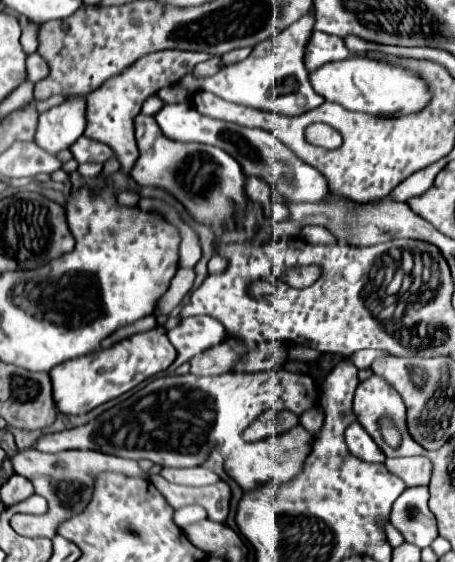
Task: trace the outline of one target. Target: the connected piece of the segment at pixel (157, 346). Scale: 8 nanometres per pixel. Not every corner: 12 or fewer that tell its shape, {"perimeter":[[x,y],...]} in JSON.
{"perimeter":[[164,327],[50,371],[54,403],[84,415],[168,369]]}

